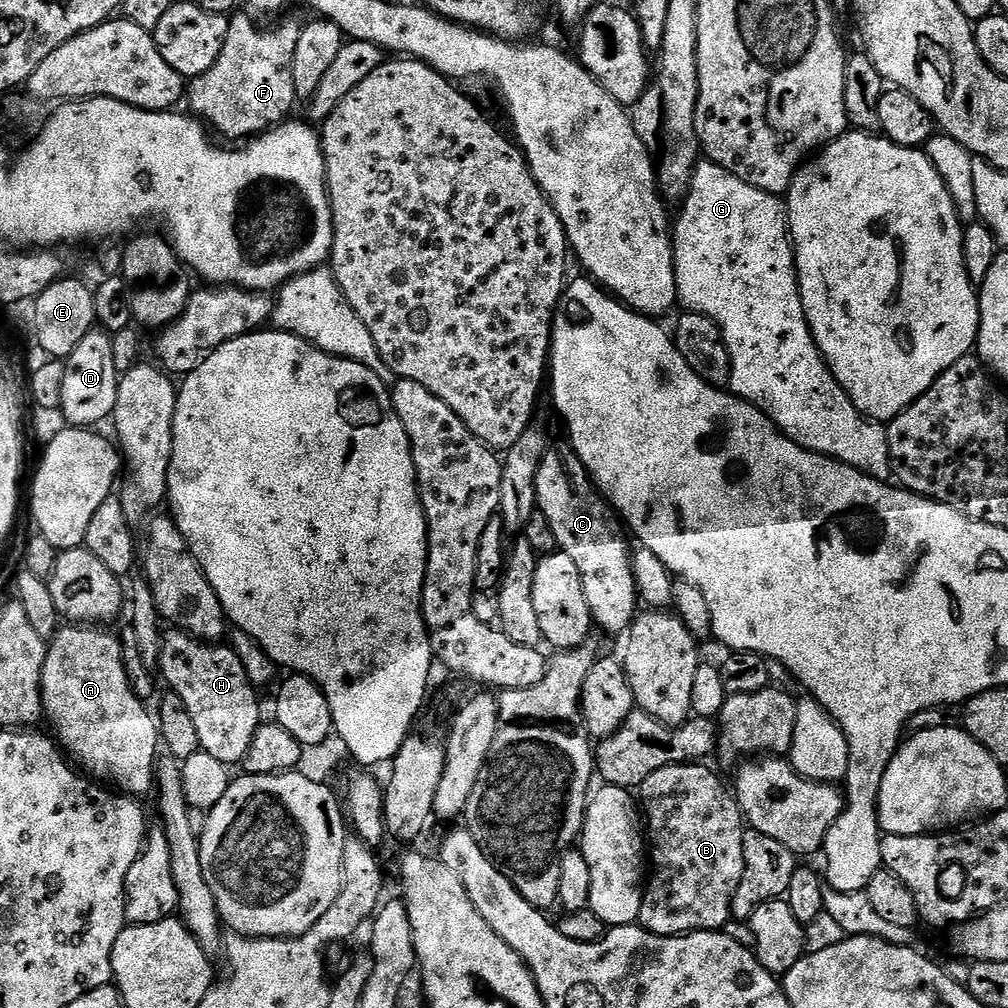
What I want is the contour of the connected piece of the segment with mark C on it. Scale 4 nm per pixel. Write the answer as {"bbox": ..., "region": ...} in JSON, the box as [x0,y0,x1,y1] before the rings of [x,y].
{"bbox":[536,443,638,637],"region":[[[553,443],[541,458],[537,470],[536,506],[539,512],[546,514],[550,530],[554,530],[557,549],[570,554],[574,566],[578,566],[582,574],[582,590],[586,590],[586,602],[590,602],[595,627],[612,636],[623,637],[638,615],[633,549],[628,548],[629,537],[619,515],[600,495],[576,451],[567,443]]]}

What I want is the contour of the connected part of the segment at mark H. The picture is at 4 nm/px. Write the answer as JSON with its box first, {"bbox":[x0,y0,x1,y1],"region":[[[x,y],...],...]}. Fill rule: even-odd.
{"bbox":[158,630,262,766],"region":[[[168,630],[163,633],[158,672],[175,692],[182,705],[188,704],[186,715],[194,718],[198,729],[200,751],[218,758],[229,766],[239,765],[254,742],[254,734],[262,723],[260,700],[256,697],[254,681],[246,676],[242,661],[232,647],[220,642],[195,639],[187,632]]]}

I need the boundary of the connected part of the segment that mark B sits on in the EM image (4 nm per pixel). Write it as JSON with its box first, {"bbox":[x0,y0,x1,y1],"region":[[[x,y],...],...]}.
{"bbox":[638,762,746,936],"region":[[[700,762],[666,766],[662,770],[654,770],[654,774],[650,774],[650,778],[646,778],[646,782],[642,782],[638,789],[638,800],[642,805],[643,819],[646,821],[646,840],[650,845],[650,875],[646,880],[638,923],[647,932],[653,932],[659,936],[687,936],[689,932],[719,932],[725,927],[724,923],[727,920],[733,919],[732,899],[738,890],[738,882],[742,882],[742,874],[744,873],[746,821],[744,813],[740,811],[740,806],[736,803],[735,795],[730,791],[729,785],[727,788],[710,769],[704,767],[708,766]]]}

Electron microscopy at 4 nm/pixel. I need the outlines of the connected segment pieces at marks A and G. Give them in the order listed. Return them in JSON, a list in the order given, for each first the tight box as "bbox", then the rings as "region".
[{"bbox":[40,626,158,798],"region":[[[100,626],[68,627],[72,628],[61,627],[52,637],[40,675],[40,693],[44,699],[47,719],[52,719],[57,732],[55,735],[63,751],[81,769],[92,768],[91,775],[97,781],[133,798],[144,798],[144,795],[154,788],[155,763],[158,759],[156,724],[152,721],[151,714],[144,709],[147,708],[145,701],[139,700],[130,686],[124,669],[120,641],[115,635],[103,632],[100,629],[103,627]]]},{"bbox":[674,162,892,481],"region":[[[700,162],[696,165],[695,172],[692,173],[692,185],[688,188],[688,194],[682,201],[684,209],[680,212],[680,217],[674,220],[674,251],[676,254],[676,294],[681,305],[685,309],[706,314],[712,317],[722,330],[724,341],[728,347],[728,353],[732,359],[732,379],[730,381],[730,391],[732,395],[739,396],[747,404],[753,404],[758,410],[762,410],[776,424],[776,427],[788,436],[798,446],[802,446],[807,452],[816,452],[820,456],[829,456],[831,460],[842,462],[851,468],[857,468],[859,472],[873,476],[876,480],[887,481],[892,476],[892,466],[888,463],[890,446],[888,445],[888,430],[883,423],[869,420],[863,416],[850,402],[846,390],[834,378],[834,374],[829,370],[828,363],[820,353],[820,348],[816,344],[816,339],[812,337],[812,331],[808,325],[808,319],[802,306],[800,297],[800,283],[796,277],[796,250],[792,246],[790,235],[790,225],[788,222],[788,209],[785,201],[779,196],[772,196],[766,190],[758,190],[742,178],[730,174],[722,166],[711,162]]]}]

